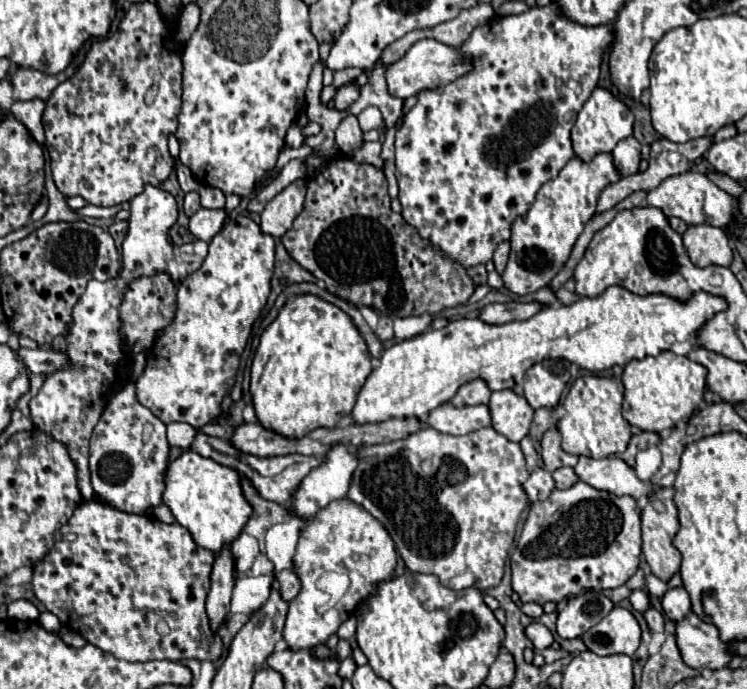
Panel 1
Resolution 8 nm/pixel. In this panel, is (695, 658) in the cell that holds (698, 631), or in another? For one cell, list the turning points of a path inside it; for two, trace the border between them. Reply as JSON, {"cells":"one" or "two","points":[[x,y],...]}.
{"cells":"one","points":[[683,646]]}

